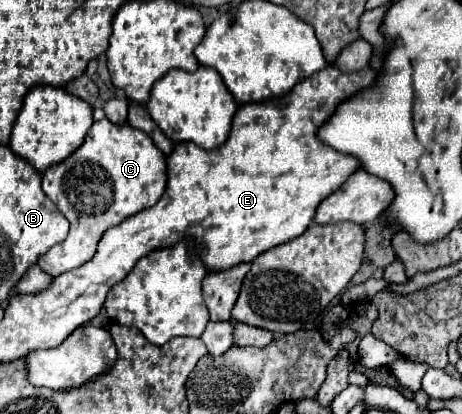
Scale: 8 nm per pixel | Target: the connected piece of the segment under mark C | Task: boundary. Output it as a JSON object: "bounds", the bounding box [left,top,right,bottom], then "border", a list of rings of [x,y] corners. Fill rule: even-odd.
{"bounds":[37,118,167,276],"border":[[[107,118],[95,122],[85,142],[79,146],[79,150],[75,150],[75,154],[71,154],[71,158],[67,158],[67,162],[59,162],[59,166],[51,166],[51,170],[43,172],[43,192],[47,194],[47,198],[51,198],[57,204],[57,208],[63,214],[67,214],[71,230],[67,240],[45,252],[37,264],[41,266],[41,270],[45,270],[51,276],[59,276],[63,272],[79,268],[81,264],[93,258],[97,242],[101,240],[107,228],[123,222],[131,214],[137,214],[153,206],[161,198],[165,184],[167,184],[165,158],[147,134],[135,130],[129,124],[113,124]]]}

